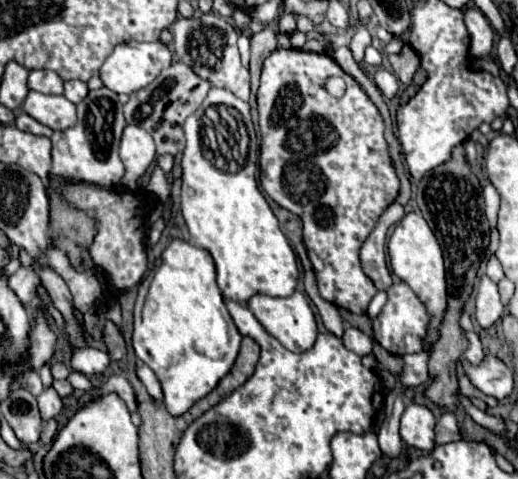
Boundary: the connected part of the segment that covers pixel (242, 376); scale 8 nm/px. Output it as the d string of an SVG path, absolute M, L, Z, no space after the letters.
M243 337L243 343L241 343L241 351L239 351L239 357L233 365L233 369L227 373L227 377L217 385L217 389L207 397L211 405L219 403L221 399L225 399L233 389L241 387L255 371L255 365L257 365L257 359L259 359L259 345L249 339L249 337Z

